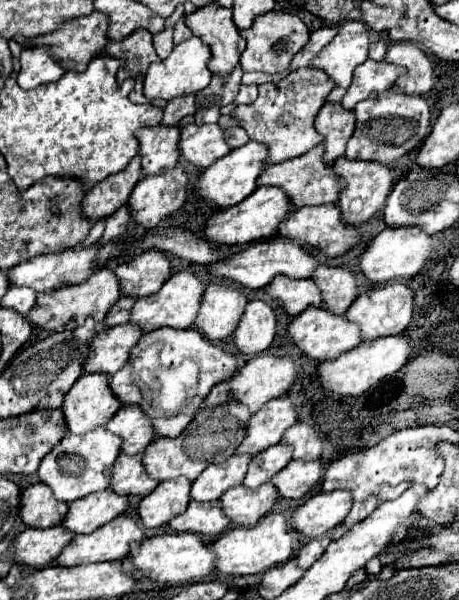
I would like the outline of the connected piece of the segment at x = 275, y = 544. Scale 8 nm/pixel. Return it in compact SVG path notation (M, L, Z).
M270 513L262 517L254 527L236 527L226 531L214 541L216 573L226 575L256 575L264 573L274 565L286 563L292 555L294 533L288 529L288 521L282 513Z

